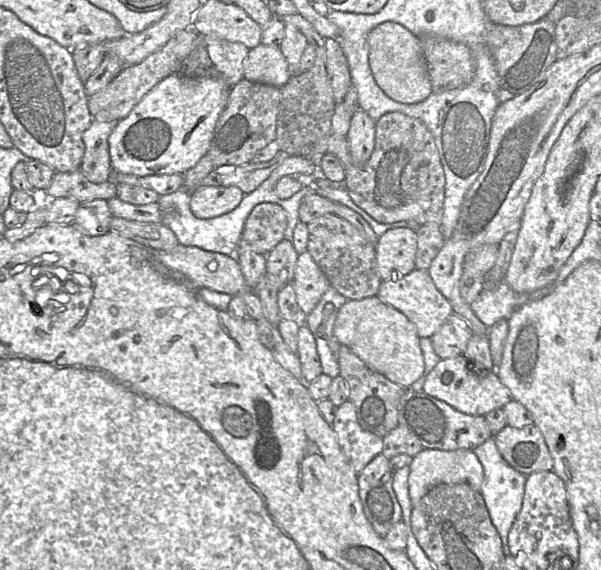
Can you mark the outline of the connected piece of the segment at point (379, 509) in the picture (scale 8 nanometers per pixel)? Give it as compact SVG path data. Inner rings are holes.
M380 453L357 474L364 513L380 537L402 521L402 510L392 487L393 473L389 459Z

